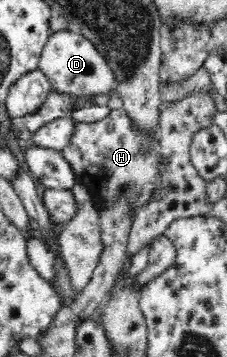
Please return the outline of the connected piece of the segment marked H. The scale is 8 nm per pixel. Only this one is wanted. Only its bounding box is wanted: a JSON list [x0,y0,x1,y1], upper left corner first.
[61,107,165,221]

